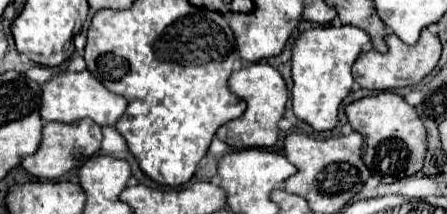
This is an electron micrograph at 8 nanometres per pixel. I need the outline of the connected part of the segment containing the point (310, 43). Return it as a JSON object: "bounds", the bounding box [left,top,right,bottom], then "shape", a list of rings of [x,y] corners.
{"bounds":[291,26,371,130],"shape":[[[317,26],[299,34],[293,44],[291,74],[293,74],[293,112],[313,130],[333,130],[343,98],[351,92],[351,66],[357,56],[371,46],[367,34],[355,26]]]}

